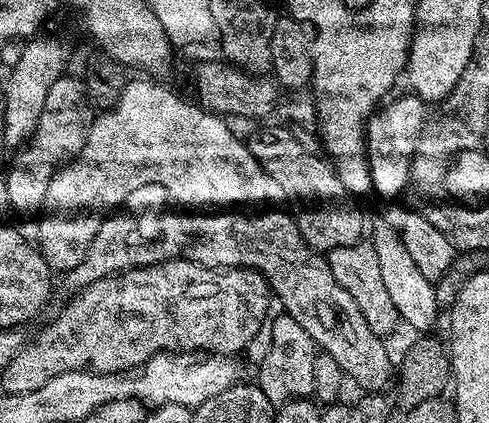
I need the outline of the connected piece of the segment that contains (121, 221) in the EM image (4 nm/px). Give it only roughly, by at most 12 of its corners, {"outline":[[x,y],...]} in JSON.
{"outline":[[128,194],[61,280],[74,294],[166,260],[251,268],[371,394],[384,337],[287,212],[163,212]]}

